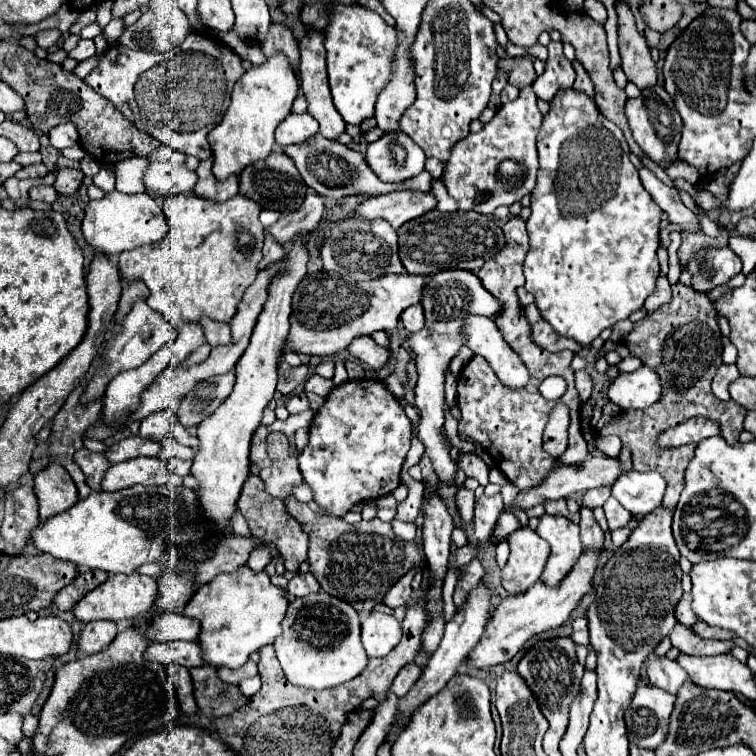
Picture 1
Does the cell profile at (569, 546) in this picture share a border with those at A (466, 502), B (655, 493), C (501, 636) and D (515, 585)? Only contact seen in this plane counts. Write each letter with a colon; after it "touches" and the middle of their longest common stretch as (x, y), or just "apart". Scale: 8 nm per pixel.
A: apart
B: apart
C: touches (565, 576)
D: touches (550, 551)

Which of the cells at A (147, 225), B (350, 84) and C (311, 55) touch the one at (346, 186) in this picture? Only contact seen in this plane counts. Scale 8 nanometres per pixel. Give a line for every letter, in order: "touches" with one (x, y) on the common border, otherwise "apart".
A: apart
B: apart
C: touches (325, 136)

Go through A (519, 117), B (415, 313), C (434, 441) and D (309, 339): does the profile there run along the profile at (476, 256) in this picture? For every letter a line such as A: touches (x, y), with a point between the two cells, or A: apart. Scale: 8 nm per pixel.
A: touches (472, 210)
B: apart
C: touches (451, 268)
D: touches (415, 274)

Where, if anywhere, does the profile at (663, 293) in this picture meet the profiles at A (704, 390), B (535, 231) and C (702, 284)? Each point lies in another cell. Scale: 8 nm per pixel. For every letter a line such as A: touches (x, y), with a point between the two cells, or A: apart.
A: touches (664, 304)
B: touches (658, 275)
C: apart

